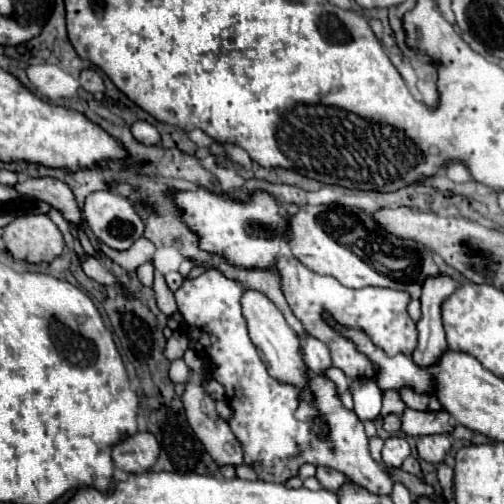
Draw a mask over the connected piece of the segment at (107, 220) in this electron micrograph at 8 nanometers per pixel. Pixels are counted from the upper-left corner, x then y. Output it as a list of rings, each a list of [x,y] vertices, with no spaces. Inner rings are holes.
[[[99,190],[85,200],[85,220],[91,232],[115,250],[127,250],[139,236],[143,236],[143,220],[133,202],[121,194]]]

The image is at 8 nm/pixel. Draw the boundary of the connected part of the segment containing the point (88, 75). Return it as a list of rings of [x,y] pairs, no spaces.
[[[83,70],[79,80],[83,82],[83,88],[85,88],[87,92],[99,92],[99,90],[105,90],[101,76],[99,76],[97,72],[93,72],[93,70]]]

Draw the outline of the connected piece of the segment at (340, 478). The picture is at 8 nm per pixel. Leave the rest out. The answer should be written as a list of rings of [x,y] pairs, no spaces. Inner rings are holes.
[[[323,466],[317,468],[317,480],[323,488],[327,488],[331,492],[337,492],[343,484],[351,484],[351,480],[345,474],[331,470],[331,468],[323,468]]]

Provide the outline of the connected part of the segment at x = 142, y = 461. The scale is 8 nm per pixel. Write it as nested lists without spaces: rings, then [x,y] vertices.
[[[137,432],[113,446],[113,462],[129,474],[147,472],[159,458],[159,444],[151,432]]]

